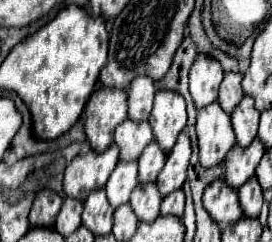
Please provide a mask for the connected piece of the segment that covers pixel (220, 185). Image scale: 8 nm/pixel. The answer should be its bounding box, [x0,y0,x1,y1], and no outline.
[203,181,243,225]

